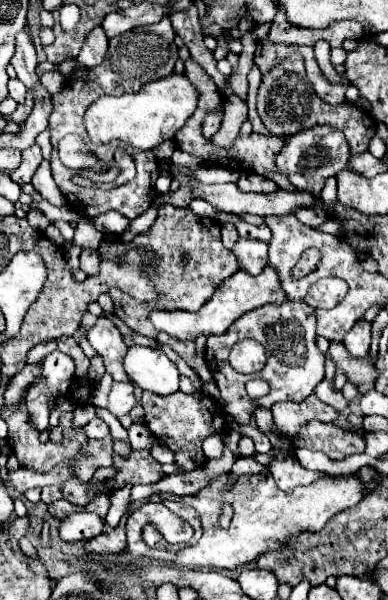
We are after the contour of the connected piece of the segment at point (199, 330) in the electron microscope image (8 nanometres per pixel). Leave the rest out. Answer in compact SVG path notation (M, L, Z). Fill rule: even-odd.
M264 267L264 271L256 277L248 275L246 271L236 271L232 277L228 277L218 289L216 295L196 313L190 311L152 311L150 313L150 321L154 325L156 331L168 333L170 337L186 343L186 341L194 341L196 337L204 335L222 335L228 331L228 327L244 313L262 307L266 303L282 303L286 301L284 289L280 287L280 279L276 275L276 271L272 271L272 267Z

